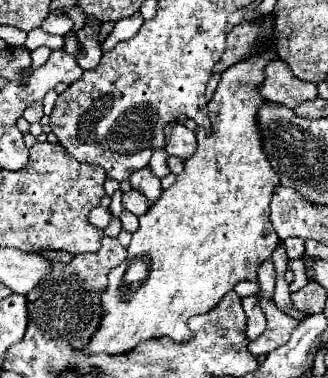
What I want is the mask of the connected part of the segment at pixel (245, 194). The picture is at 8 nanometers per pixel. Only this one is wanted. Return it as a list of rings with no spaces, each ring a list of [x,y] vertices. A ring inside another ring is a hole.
[[[272,45],[272,49],[268,49],[268,51],[266,51],[266,53],[260,53],[260,55],[256,55],[256,57],[250,57],[250,59],[248,59],[248,61],[240,61],[240,63],[238,63],[238,65],[232,65],[232,67],[228,67],[228,69],[226,69],[226,71],[224,71],[224,73],[222,73],[222,79],[220,79],[220,85],[218,85],[218,89],[216,89],[216,93],[214,93],[214,97],[212,97],[212,101],[210,101],[210,103],[208,103],[208,117],[210,117],[210,125],[212,125],[212,135],[206,135],[206,133],[204,133],[204,131],[202,131],[202,129],[196,129],[196,137],[198,137],[198,149],[196,149],[196,153],[194,153],[194,155],[192,155],[192,157],[190,157],[190,159],[188,159],[188,161],[184,161],[184,171],[182,171],[182,173],[180,173],[180,175],[178,175],[178,177],[176,177],[176,183],[174,183],[174,185],[172,185],[172,187],[168,187],[168,189],[164,189],[164,191],[162,191],[162,195],[160,195],[160,199],[158,199],[158,201],[156,201],[156,205],[154,205],[154,207],[150,207],[150,209],[148,209],[148,211],[146,211],[146,213],[144,213],[144,215],[140,215],[140,227],[138,227],[138,231],[136,231],[136,233],[132,233],[132,241],[130,241],[130,247],[128,247],[128,257],[126,257],[126,261],[124,261],[124,263],[122,263],[122,265],[118,265],[118,267],[114,267],[114,269],[112,269],[112,271],[110,271],[110,273],[108,273],[108,287],[106,287],[106,289],[102,289],[102,291],[100,291],[100,301],[102,301],[102,319],[100,319],[100,325],[98,325],[98,329],[96,329],[96,333],[94,333],[94,335],[92,335],[92,339],[90,339],[90,341],[88,341],[88,343],[86,343],[86,345],[84,345],[84,347],[82,347],[82,349],[80,349],[80,351],[82,351],[82,353],[84,353],[84,355],[98,355],[98,353],[106,353],[106,355],[124,355],[124,353],[128,353],[128,351],[134,351],[134,349],[136,349],[136,347],[138,347],[138,345],[140,345],[140,343],[142,343],[142,341],[148,341],[148,339],[160,339],[160,337],[168,337],[168,339],[172,339],[172,341],[176,341],[176,343],[188,343],[188,341],[192,341],[192,331],[190,331],[190,329],[188,329],[188,319],[190,319],[190,317],[192,317],[192,315],[198,315],[198,313],[206,313],[206,311],[210,311],[210,309],[212,309],[212,307],[214,307],[214,305],[216,305],[216,303],[218,303],[218,301],[220,301],[220,299],[222,299],[222,297],[224,297],[224,295],[226,295],[226,293],[228,293],[228,291],[232,291],[232,289],[234,289],[234,285],[236,285],[236,283],[240,283],[240,281],[256,281],[256,271],[258,271],[258,265],[260,265],[260,263],[262,263],[262,261],[266,261],[266,259],[268,259],[268,257],[270,257],[270,255],[272,255],[272,251],[274,251],[274,247],[276,247],[276,245],[278,245],[278,241],[280,241],[280,239],[278,239],[278,237],[276,237],[276,233],[274,233],[274,229],[272,229],[272,223],[270,223],[270,221],[268,221],[268,209],[270,209],[270,207],[268,207],[268,205],[270,205],[270,197],[272,197],[272,193],[274,193],[274,187],[276,187],[276,185],[278,185],[278,183],[280,183],[280,179],[278,179],[278,175],[276,175],[276,173],[274,173],[274,169],[272,169],[272,167],[270,167],[270,163],[268,163],[268,159],[266,159],[266,155],[264,155],[264,151],[262,151],[262,145],[260,145],[260,131],[258,131],[258,127],[256,127],[256,113],[258,113],[258,107],[260,107],[260,105],[262,105],[262,103],[264,103],[264,99],[262,99],[262,97],[260,97],[260,95],[258,95],[258,93],[256,93],[256,91],[254,91],[254,89],[256,89],[256,87],[258,87],[258,85],[260,85],[260,83],[262,83],[262,79],[264,79],[264,75],[262,75],[262,71],[264,71],[264,67],[266,67],[266,65],[268,65],[268,61],[270,61],[270,59],[272,59],[272,57],[276,57],[276,49],[274,49],[274,45]],[[136,259],[138,259],[138,261],[142,261],[142,263],[144,263],[144,265],[146,265],[146,267],[148,267],[148,277],[146,277],[146,279],[144,279],[144,281],[142,281],[142,285],[140,285],[140,287],[138,287],[138,289],[136,289],[136,291],[134,291],[134,289],[128,289],[128,283],[124,283],[124,275],[126,275],[126,271],[128,271],[128,267],[130,267],[130,263],[132,263],[132,261],[136,261]]]

